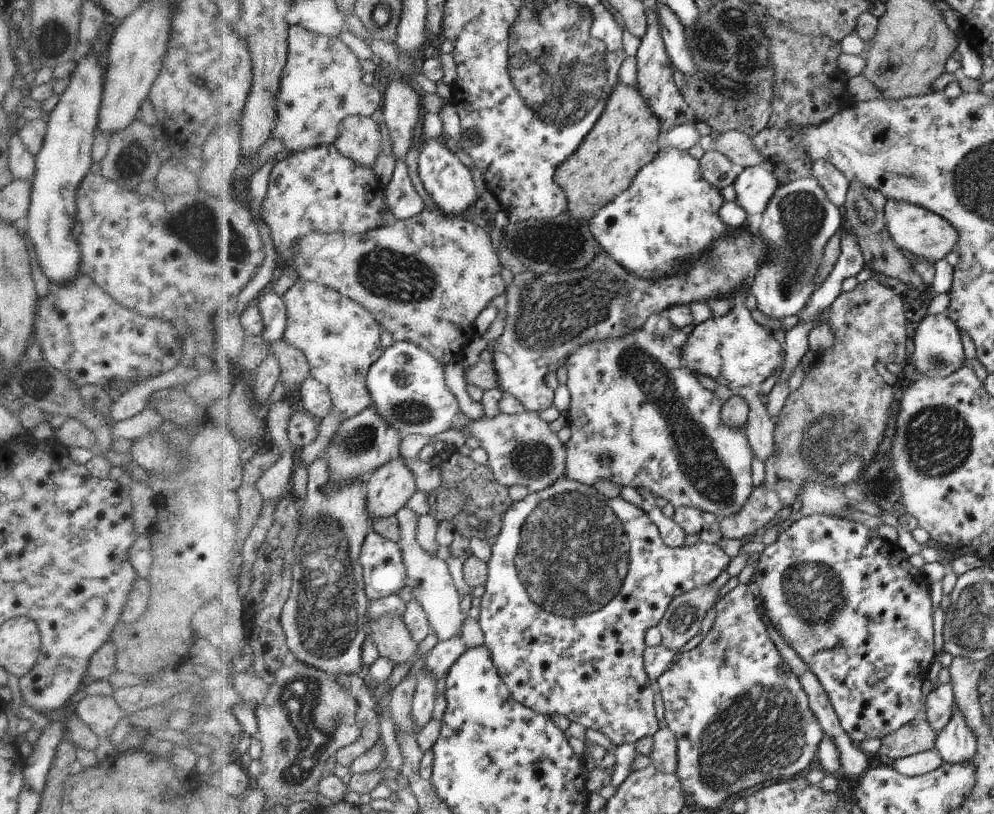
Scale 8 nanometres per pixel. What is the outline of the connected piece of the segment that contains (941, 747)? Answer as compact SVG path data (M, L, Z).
M956 702L954 710L955 714L948 726L937 733L935 749L943 763L970 763L977 754L977 738L965 724Z

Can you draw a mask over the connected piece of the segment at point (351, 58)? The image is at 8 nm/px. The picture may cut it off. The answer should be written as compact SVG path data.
M304 26L291 28L289 39L289 60L284 72L278 102L278 121L273 137L279 139L292 154L308 151L323 145L335 145L342 135L342 124L350 116L371 117L381 110L385 103L384 88L377 83L364 82L362 61L354 50L339 37L320 35Z

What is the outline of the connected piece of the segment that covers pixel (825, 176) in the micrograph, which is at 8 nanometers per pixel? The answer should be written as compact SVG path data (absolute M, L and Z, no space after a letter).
M818 160L813 162L811 172L832 204L838 208L845 205L848 200L849 181L836 166L830 162Z

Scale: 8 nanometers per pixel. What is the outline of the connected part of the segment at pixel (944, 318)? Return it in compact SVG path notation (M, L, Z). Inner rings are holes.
M946 313L927 315L918 324L912 339L912 357L922 376L945 378L967 364L959 331Z

